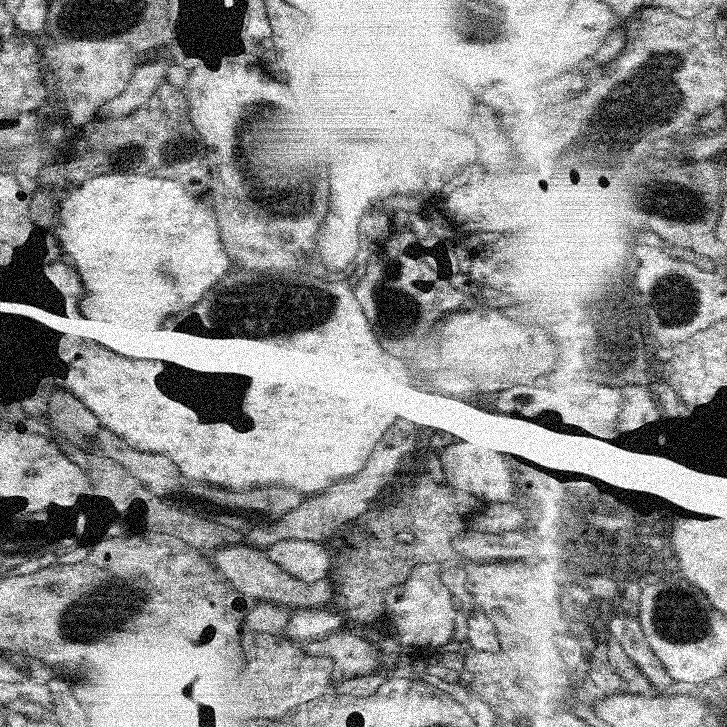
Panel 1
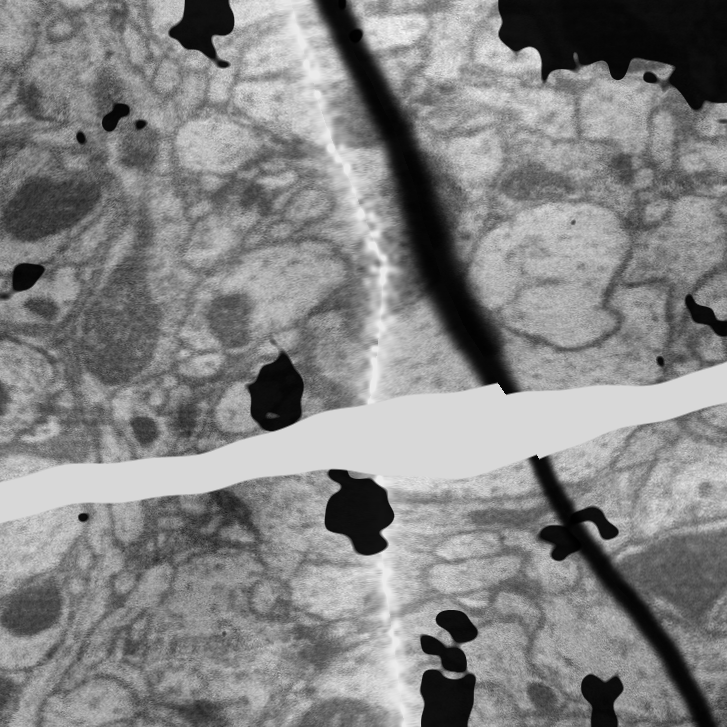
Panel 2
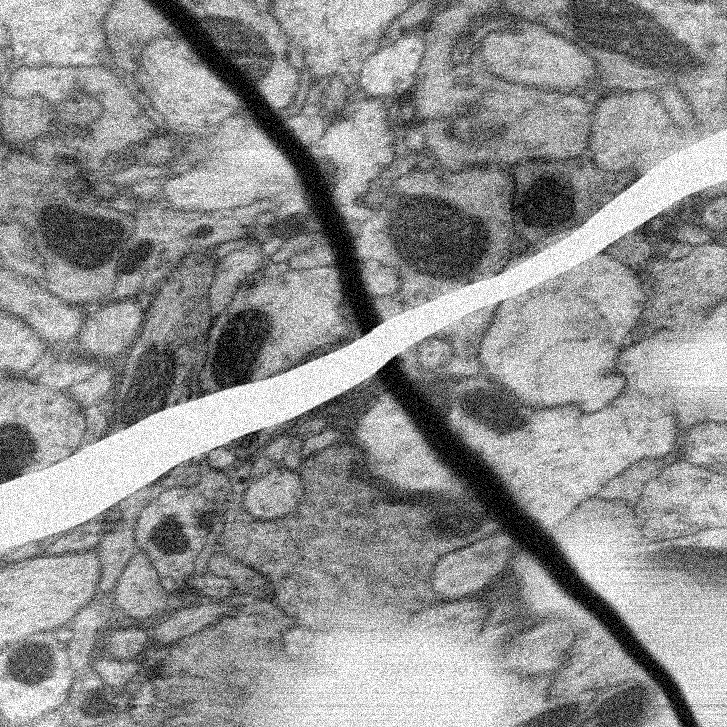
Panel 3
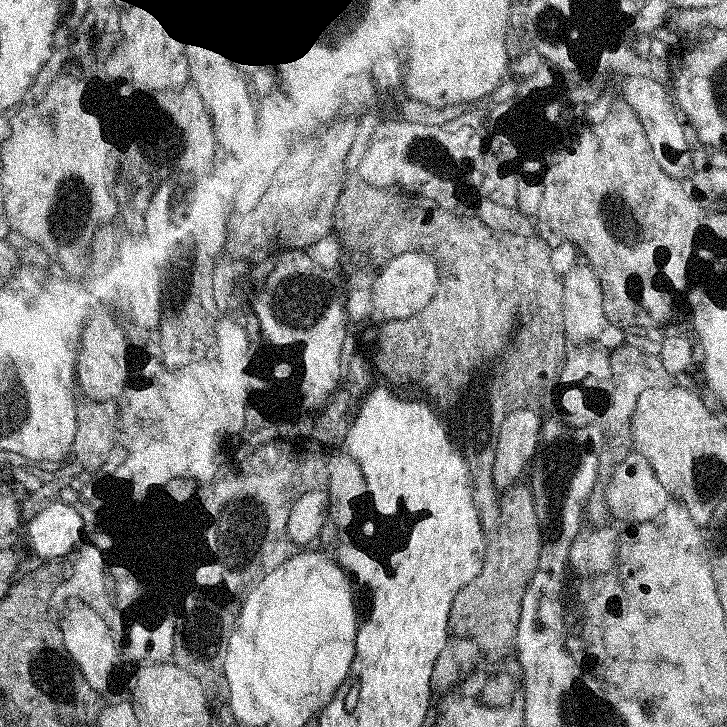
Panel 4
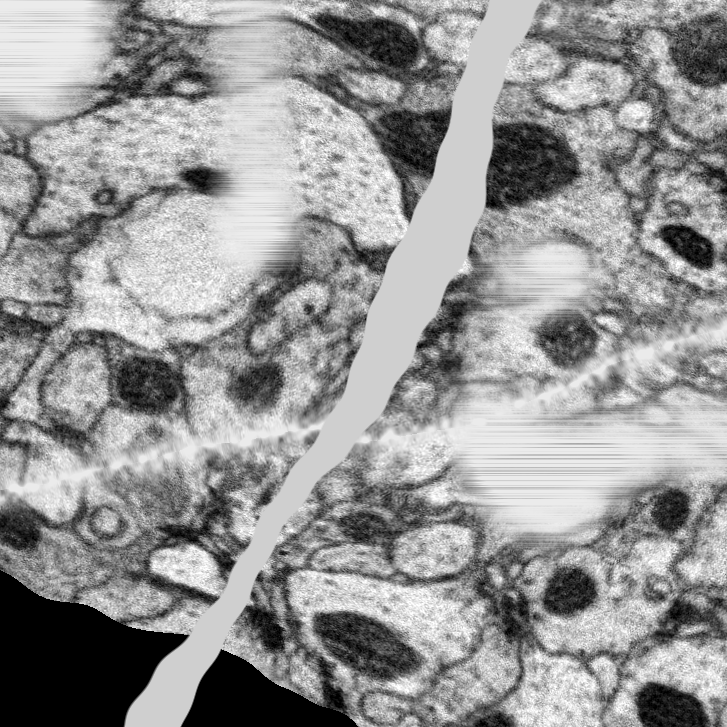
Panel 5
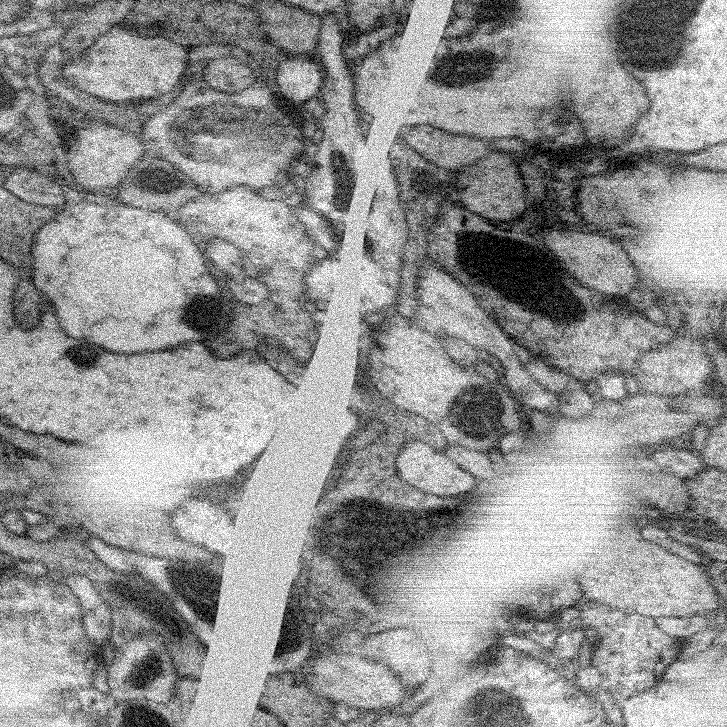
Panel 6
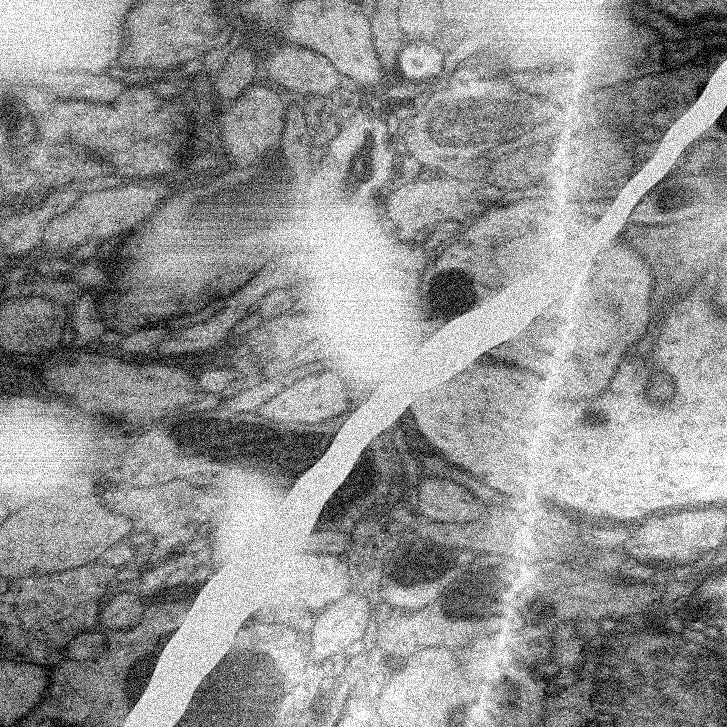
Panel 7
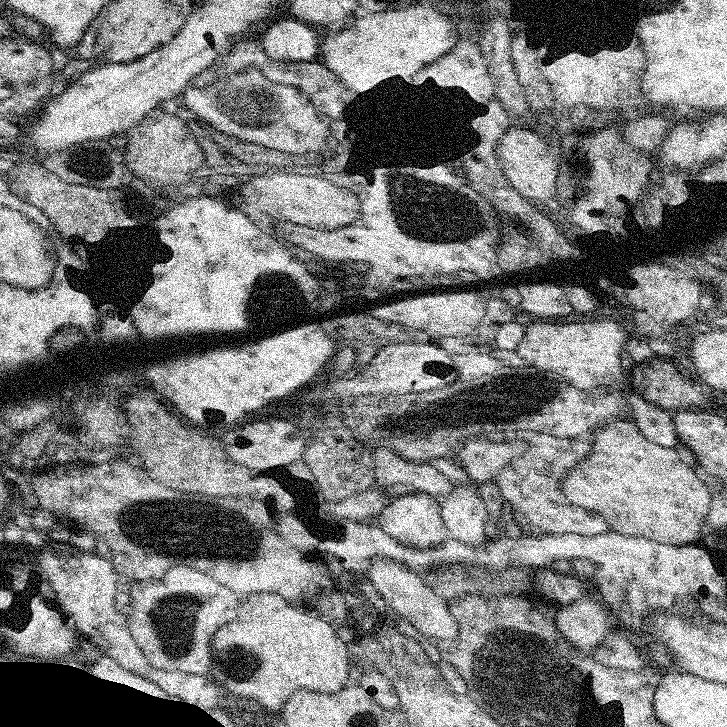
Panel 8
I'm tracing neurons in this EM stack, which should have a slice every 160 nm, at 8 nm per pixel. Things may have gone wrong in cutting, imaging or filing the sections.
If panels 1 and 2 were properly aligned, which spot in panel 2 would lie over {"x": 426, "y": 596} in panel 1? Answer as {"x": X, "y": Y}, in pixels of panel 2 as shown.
{"x": 319, "y": 570}

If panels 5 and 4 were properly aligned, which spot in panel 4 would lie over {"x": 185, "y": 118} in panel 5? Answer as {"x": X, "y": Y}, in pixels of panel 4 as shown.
{"x": 429, "y": 633}

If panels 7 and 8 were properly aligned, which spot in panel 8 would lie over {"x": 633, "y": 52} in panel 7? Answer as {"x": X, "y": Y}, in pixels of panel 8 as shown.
{"x": 121, "y": 26}

